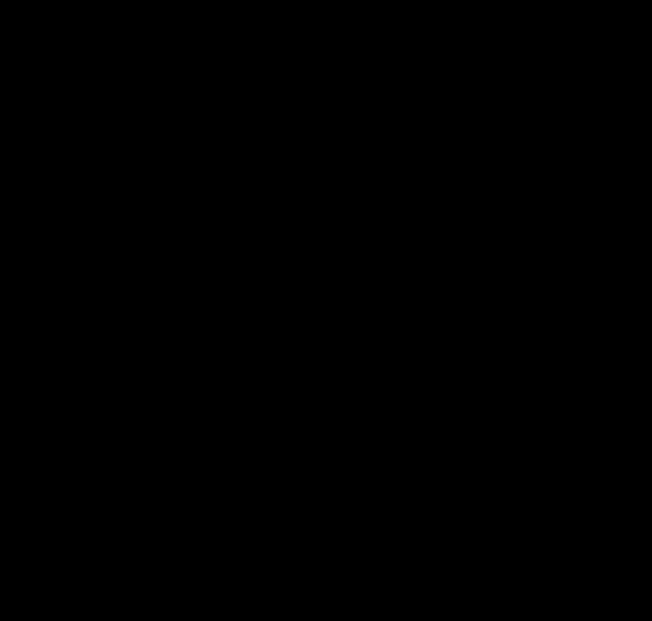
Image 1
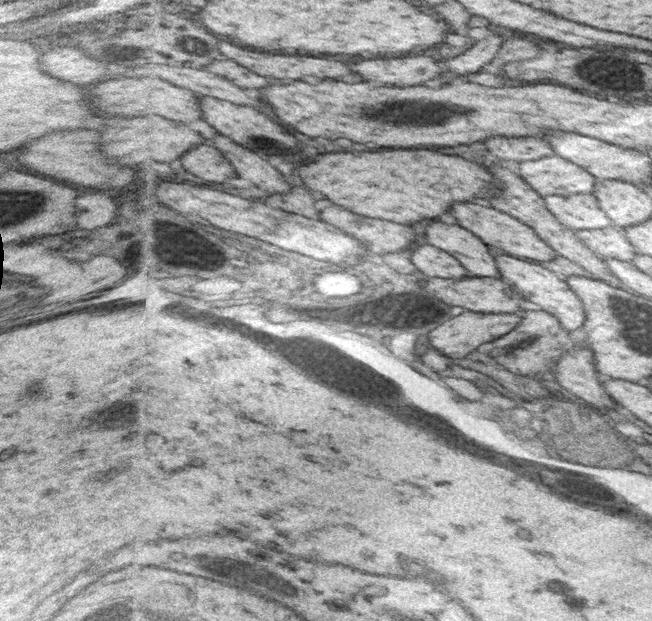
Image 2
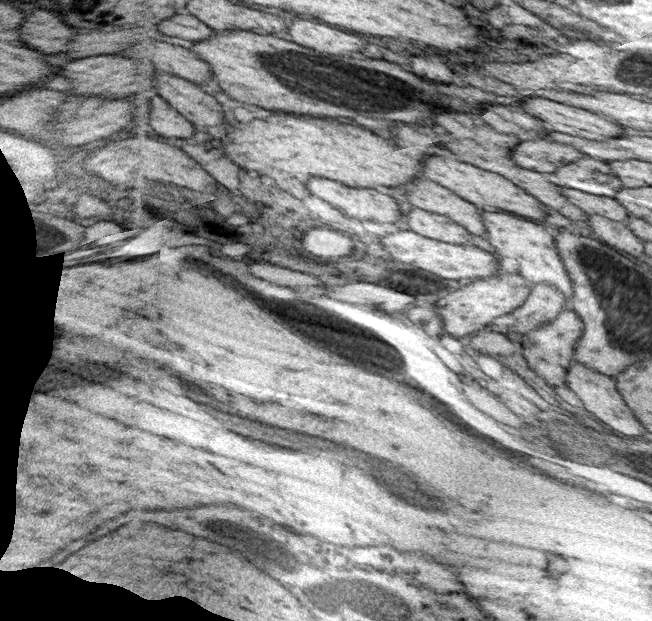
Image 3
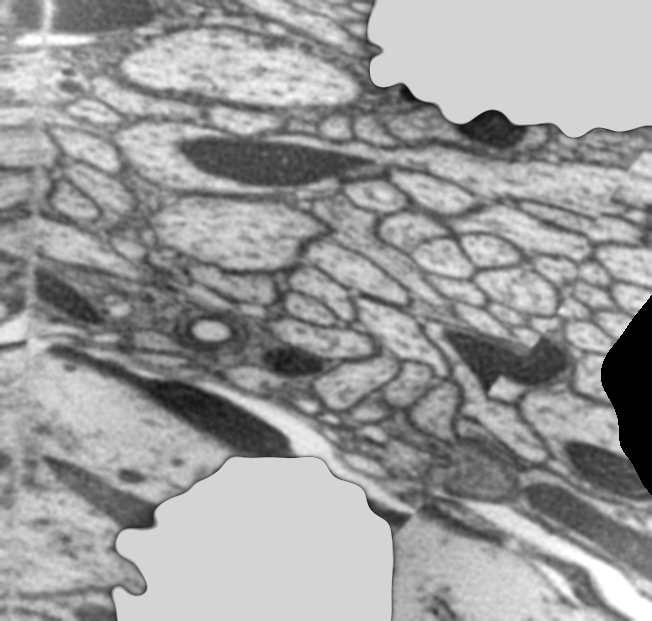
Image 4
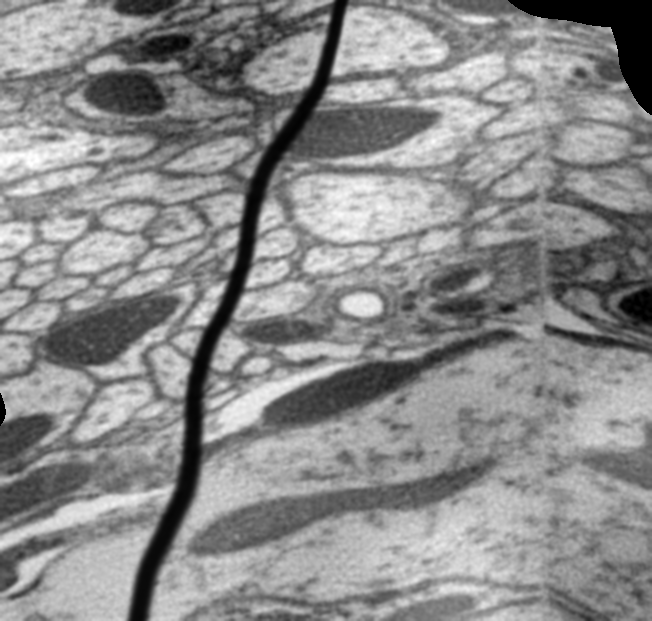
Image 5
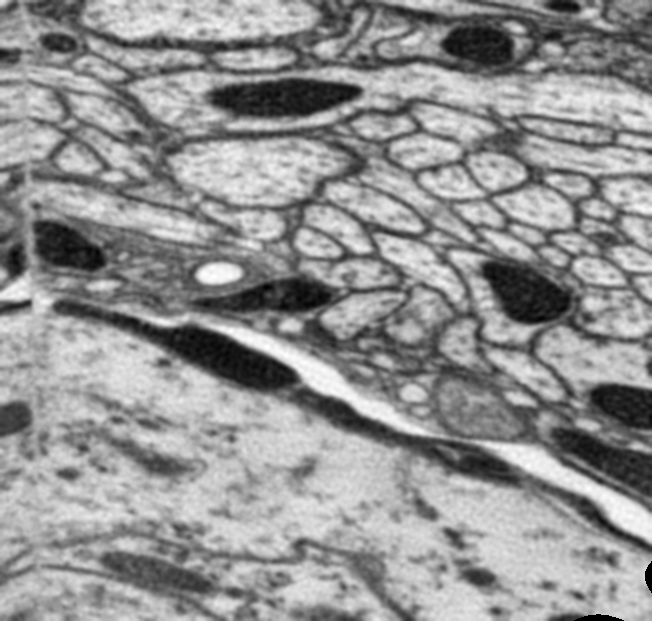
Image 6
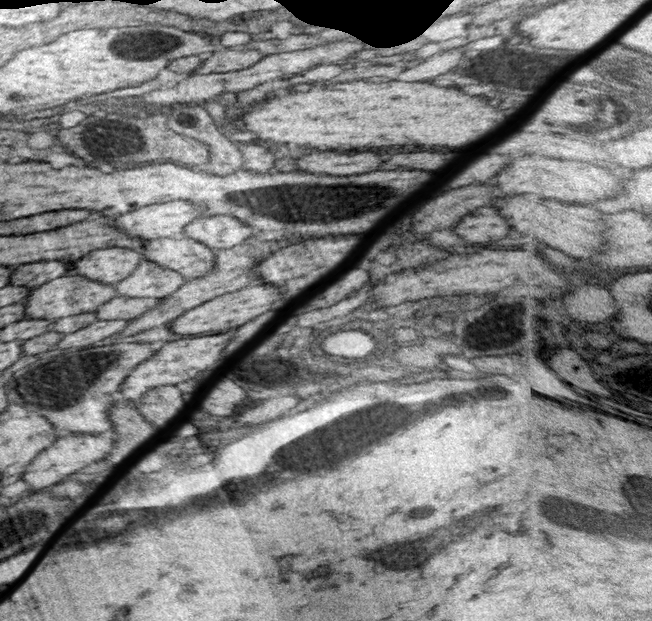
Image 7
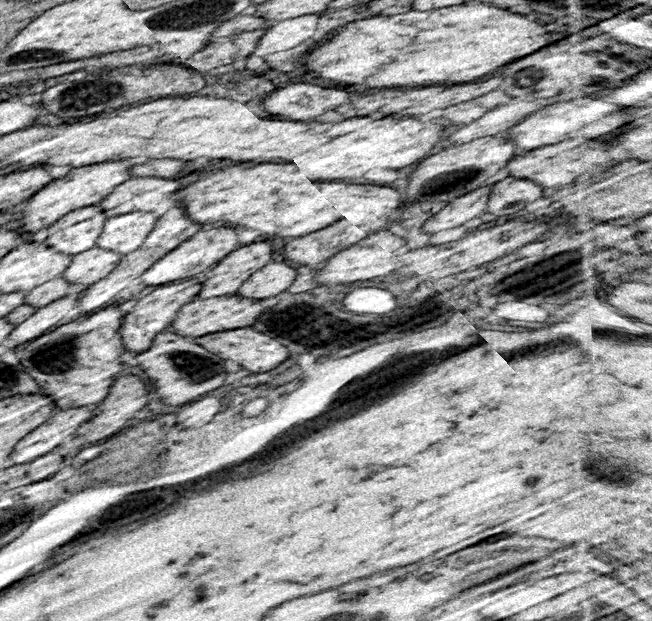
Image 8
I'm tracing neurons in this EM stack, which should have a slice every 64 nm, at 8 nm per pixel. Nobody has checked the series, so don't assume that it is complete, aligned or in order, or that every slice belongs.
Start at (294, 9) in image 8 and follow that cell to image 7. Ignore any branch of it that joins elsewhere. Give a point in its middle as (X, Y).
(224, 60)

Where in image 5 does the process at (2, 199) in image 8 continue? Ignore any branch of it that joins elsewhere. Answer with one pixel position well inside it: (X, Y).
(72, 176)

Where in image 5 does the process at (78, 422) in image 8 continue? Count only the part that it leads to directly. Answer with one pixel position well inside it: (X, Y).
(109, 409)

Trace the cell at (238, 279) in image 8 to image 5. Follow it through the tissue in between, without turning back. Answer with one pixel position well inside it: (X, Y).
(278, 244)

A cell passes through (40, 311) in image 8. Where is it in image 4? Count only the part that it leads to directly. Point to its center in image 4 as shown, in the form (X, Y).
(480, 319)

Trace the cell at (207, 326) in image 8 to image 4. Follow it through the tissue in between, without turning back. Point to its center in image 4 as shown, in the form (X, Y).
(342, 342)

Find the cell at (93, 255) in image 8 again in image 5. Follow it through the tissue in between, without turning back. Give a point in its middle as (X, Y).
(169, 256)

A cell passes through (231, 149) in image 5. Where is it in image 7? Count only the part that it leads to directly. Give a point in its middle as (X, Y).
(165, 220)

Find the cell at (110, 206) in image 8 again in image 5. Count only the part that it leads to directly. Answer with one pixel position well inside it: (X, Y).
(222, 210)

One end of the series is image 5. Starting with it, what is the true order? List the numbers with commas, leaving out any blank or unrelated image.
5, 3, 4, 7, 6, 2, 8

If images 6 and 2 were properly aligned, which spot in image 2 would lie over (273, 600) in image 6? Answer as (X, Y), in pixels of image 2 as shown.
(368, 613)

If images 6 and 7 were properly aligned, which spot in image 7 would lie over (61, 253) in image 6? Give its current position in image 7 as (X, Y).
(499, 333)

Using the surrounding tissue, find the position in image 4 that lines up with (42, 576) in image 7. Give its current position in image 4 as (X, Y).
(516, 572)

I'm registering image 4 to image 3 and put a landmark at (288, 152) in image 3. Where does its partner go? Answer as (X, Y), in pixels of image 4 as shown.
(199, 233)

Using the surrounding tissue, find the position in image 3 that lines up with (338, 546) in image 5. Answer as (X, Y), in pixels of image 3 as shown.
(329, 490)

